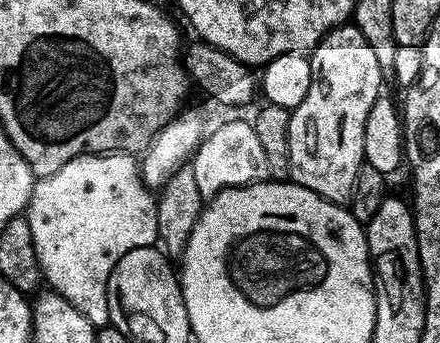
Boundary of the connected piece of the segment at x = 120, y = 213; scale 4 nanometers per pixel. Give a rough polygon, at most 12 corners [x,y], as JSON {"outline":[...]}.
{"outline":[[129,153],[36,180],[25,216],[43,281],[110,322],[121,255],[158,242]]}

